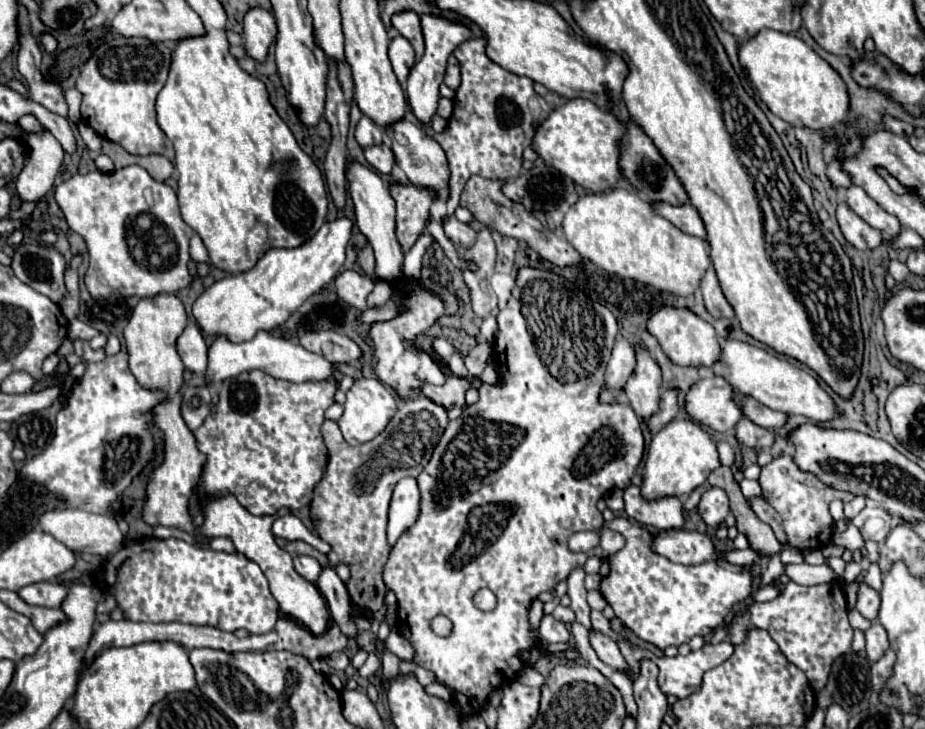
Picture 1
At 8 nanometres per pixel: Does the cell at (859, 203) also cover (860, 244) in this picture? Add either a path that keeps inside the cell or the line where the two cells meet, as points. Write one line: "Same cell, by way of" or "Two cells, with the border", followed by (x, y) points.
Two cells, with the border (844, 200), (857, 216), (860, 216), (873, 228), (880, 230), (886, 238)

